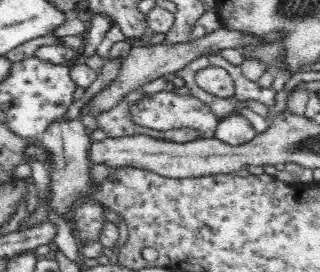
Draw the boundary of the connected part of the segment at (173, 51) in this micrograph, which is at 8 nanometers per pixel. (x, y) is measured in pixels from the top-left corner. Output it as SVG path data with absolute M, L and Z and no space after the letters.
M226 28L216 29L211 34L207 34L203 38L185 41L184 43L163 43L158 45L134 46L130 50L130 54L121 64L120 71L109 86L106 86L100 94L81 111L86 114L96 114L97 111L106 111L114 108L121 100L131 91L137 90L143 84L148 84L152 80L156 80L165 75L171 75L184 69L187 65L198 58L219 53L226 48L238 49L239 47L254 47L257 44L255 38L246 36L240 32L231 32Z

